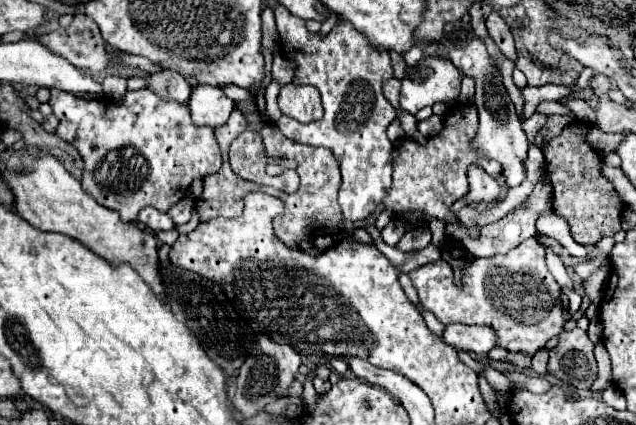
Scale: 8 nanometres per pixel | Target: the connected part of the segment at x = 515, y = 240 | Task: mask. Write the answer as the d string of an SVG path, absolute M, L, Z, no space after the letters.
M544 173L540 183L534 187L532 195L528 197L524 209L518 209L516 213L510 213L510 215L506 215L504 219L500 219L500 221L496 221L496 223L490 223L490 225L482 227L480 233L478 233L478 237L470 237L470 235L468 235L460 225L456 225L456 223L446 225L446 227L444 227L444 235L446 235L446 237L460 239L460 243L464 243L466 251L468 251L470 255L474 255L474 257L490 257L490 255L494 255L494 253L508 253L510 249L514 249L516 245L520 245L524 239L536 235L534 223L536 223L536 219L540 217L542 211L548 211L548 209L552 207L552 205L550 205L550 197L552 197L552 186L548 179L548 175Z

